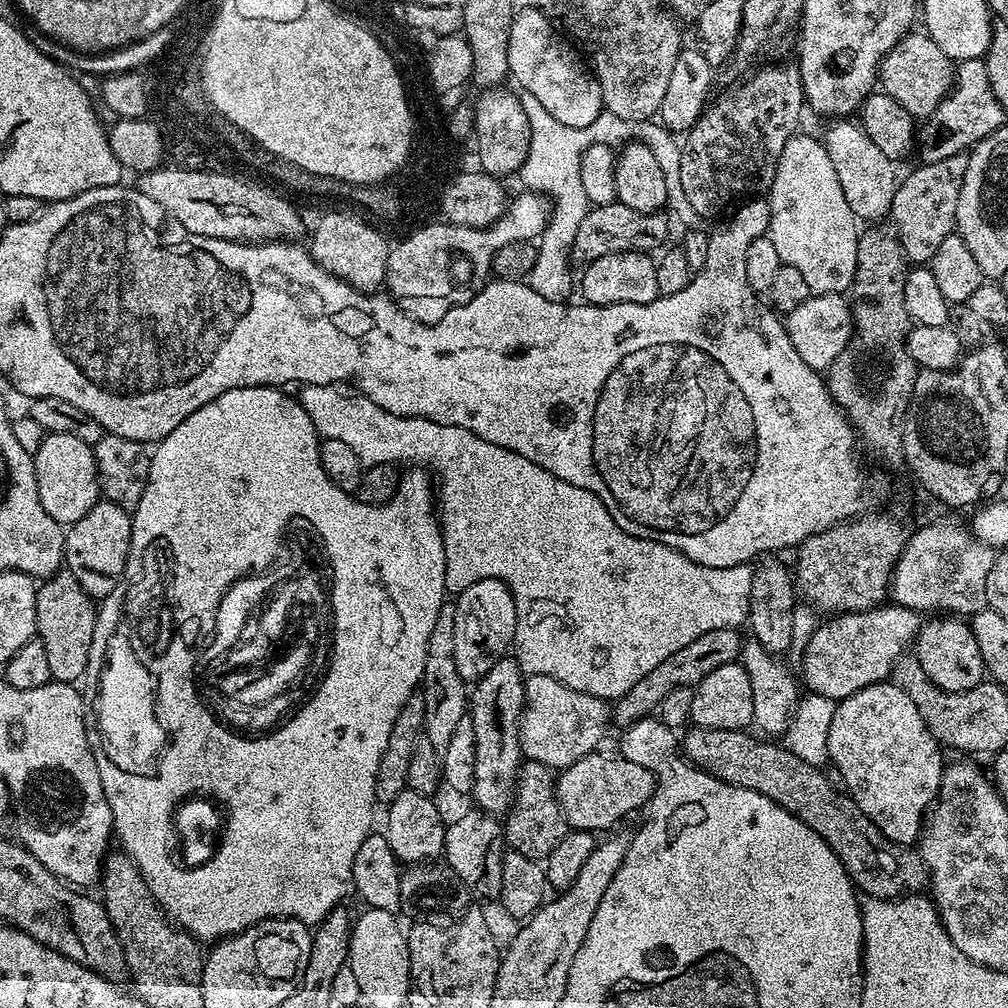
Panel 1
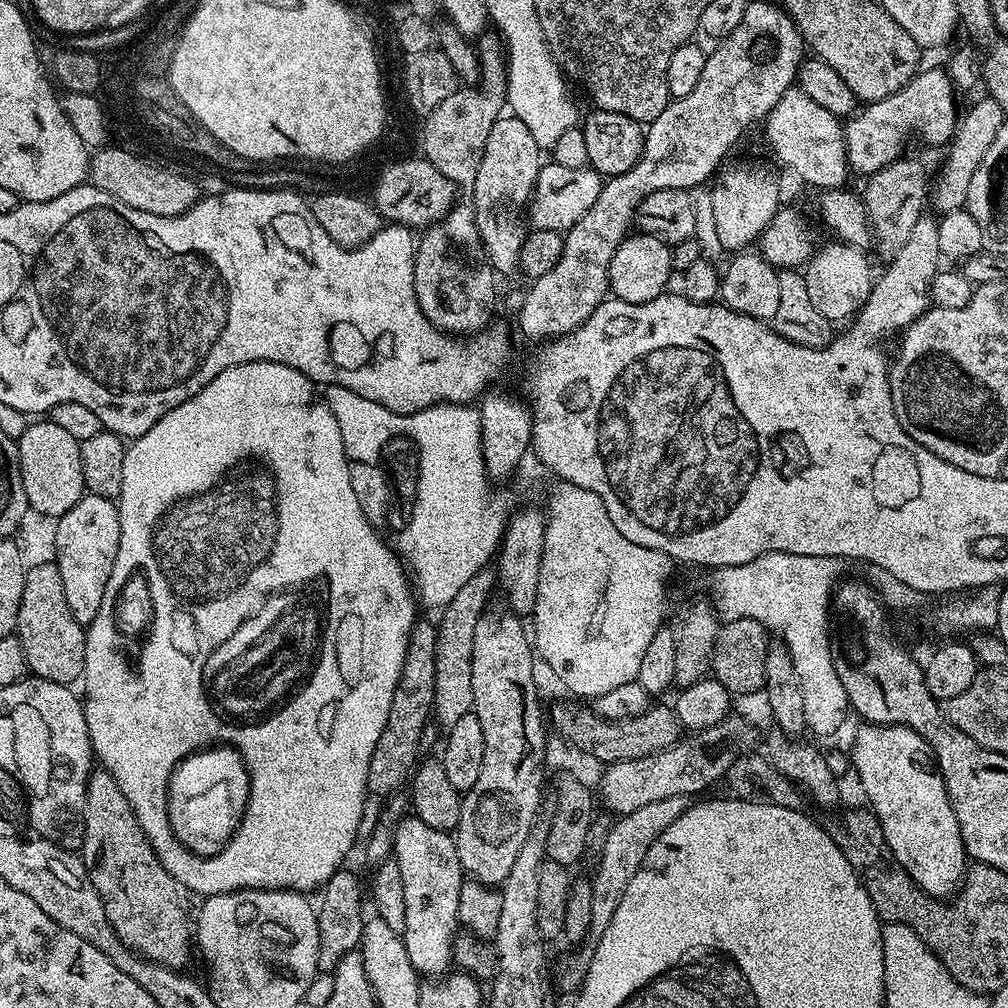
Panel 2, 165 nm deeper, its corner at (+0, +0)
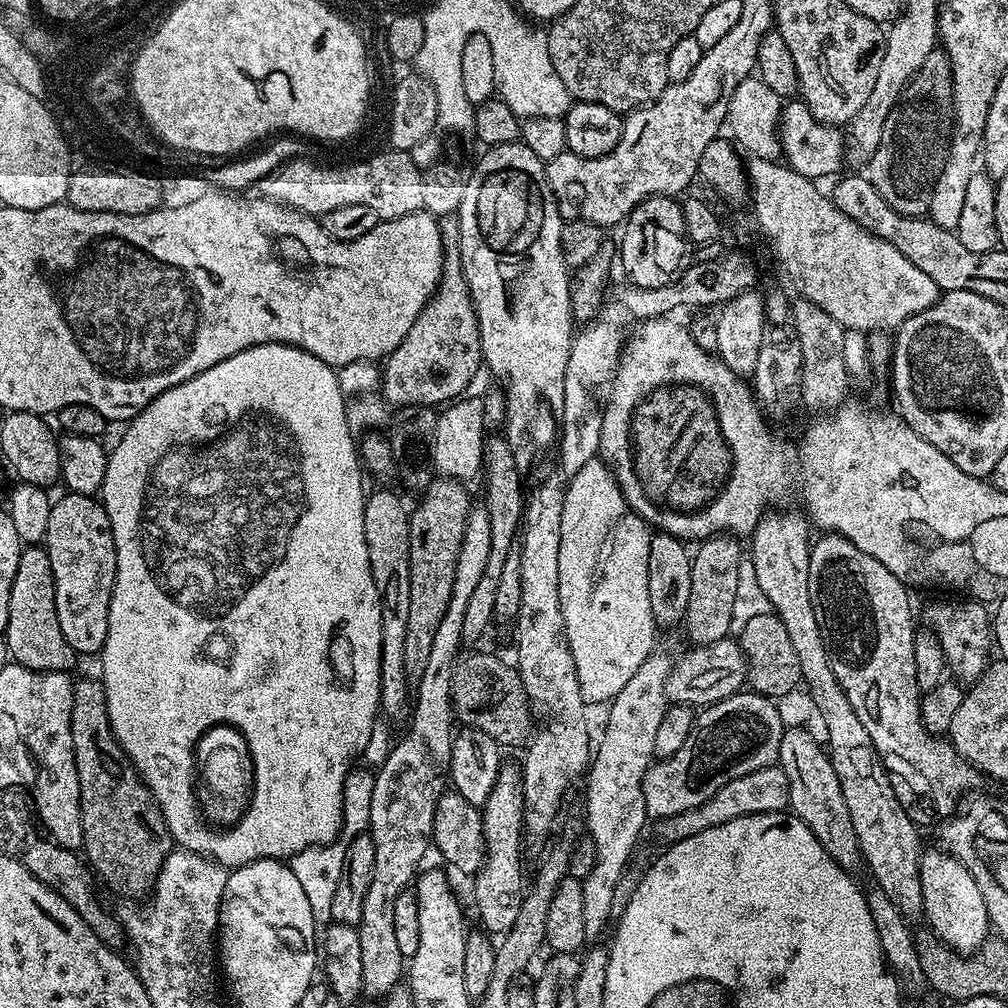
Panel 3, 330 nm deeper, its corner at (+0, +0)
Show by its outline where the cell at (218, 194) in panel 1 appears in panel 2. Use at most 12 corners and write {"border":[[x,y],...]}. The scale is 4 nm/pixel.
{"border":[[107,146],[88,180],[110,198],[181,216],[198,199],[193,177],[157,172]]}

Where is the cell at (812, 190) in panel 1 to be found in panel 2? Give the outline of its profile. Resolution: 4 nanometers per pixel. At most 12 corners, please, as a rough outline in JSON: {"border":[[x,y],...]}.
{"border":[[831,242],[807,261],[809,299],[833,322],[872,292],[861,249]]}

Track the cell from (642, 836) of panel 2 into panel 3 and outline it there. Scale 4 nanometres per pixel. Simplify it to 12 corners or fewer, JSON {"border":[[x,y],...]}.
{"border":[[779,766],[726,782],[702,806],[657,820],[664,842],[787,808]]}

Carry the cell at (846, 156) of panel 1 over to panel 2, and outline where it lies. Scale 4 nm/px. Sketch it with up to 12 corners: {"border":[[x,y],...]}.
{"border":[[800,87],[764,126],[773,154],[816,190],[845,187],[841,117]]}

